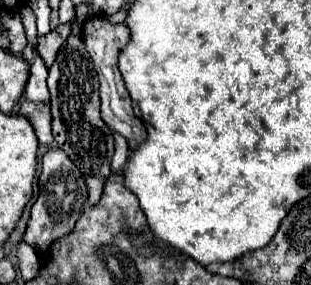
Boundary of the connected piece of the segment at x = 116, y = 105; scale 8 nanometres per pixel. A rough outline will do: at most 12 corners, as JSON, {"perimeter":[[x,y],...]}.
{"perimeter":[[84,24],[102,120],[136,148],[146,138],[118,70],[126,24]]}

